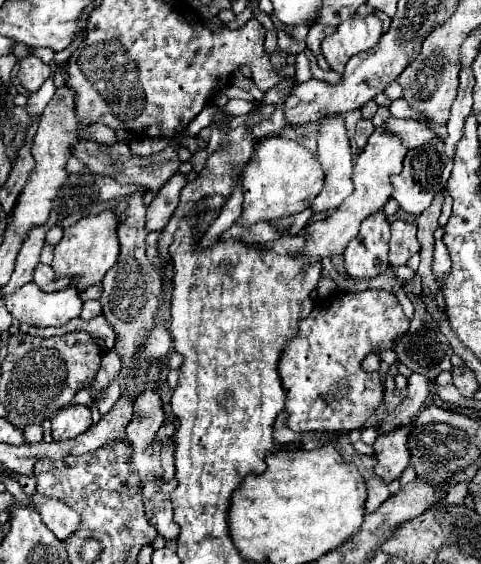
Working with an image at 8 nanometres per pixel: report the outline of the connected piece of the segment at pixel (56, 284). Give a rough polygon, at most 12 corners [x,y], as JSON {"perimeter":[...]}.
{"perimeter":[[49,265],[35,269],[33,281],[43,291],[61,291],[75,283],[71,277],[57,277]]}

